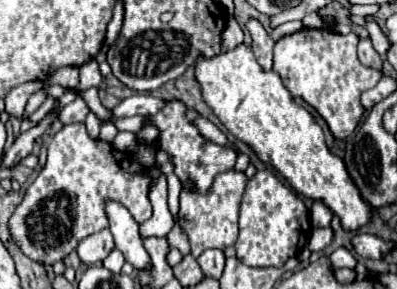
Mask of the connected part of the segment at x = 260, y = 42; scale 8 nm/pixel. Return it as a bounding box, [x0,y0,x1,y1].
[246,17,274,71]

